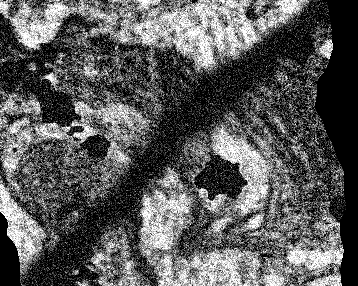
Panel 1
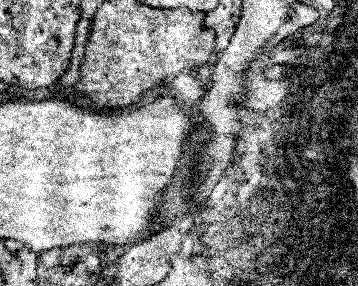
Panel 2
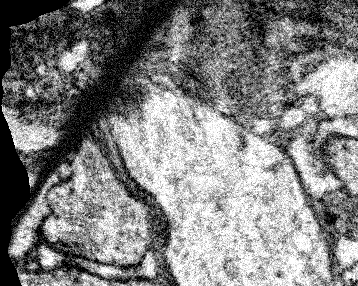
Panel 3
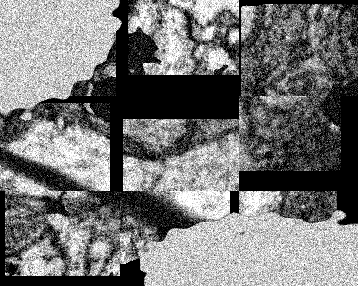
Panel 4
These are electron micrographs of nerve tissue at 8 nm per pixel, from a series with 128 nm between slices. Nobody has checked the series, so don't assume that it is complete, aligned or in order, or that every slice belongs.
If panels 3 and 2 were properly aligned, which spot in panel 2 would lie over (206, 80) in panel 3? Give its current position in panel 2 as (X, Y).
(248, 200)

